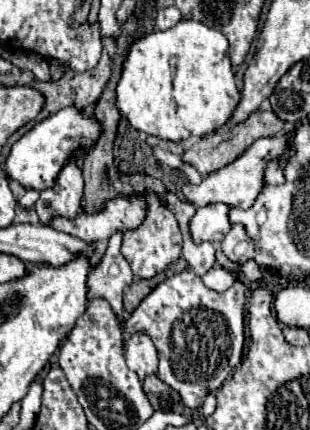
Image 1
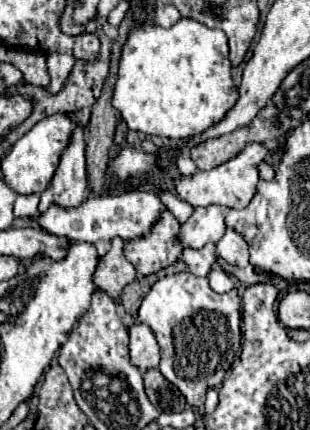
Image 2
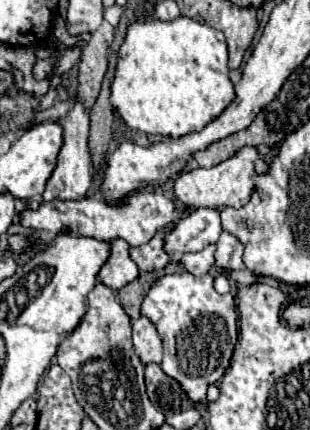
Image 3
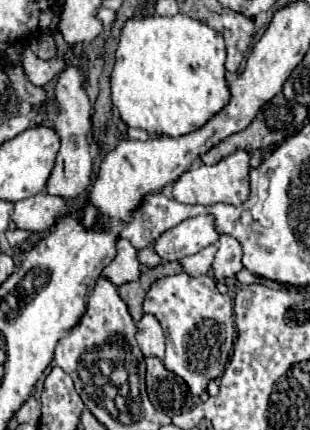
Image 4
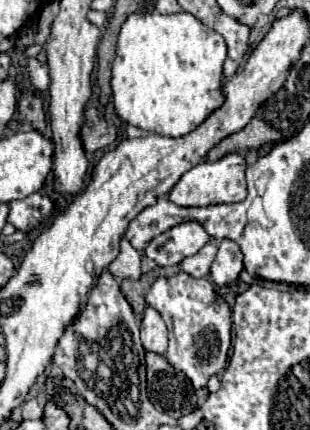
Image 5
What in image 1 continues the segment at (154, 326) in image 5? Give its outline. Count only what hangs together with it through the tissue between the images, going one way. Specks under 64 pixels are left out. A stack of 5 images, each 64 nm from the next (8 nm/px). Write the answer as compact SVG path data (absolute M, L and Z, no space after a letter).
M134 332L126 340L126 364L140 376L140 380L156 372L158 352L152 344L152 338L146 332Z

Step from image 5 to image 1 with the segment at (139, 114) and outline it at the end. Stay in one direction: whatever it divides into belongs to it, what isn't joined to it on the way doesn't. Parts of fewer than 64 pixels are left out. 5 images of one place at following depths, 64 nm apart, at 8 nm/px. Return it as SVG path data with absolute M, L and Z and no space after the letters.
M180 20L168 30L156 30L130 44L120 82L116 86L116 106L132 128L174 142L218 130L226 124L238 102L240 92L230 68L226 36L196 20Z

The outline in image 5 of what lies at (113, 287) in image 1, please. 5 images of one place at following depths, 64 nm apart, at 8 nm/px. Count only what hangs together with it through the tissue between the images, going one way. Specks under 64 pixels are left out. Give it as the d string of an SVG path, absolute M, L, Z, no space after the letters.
M122 238L122 244L120 244L120 254L118 258L108 266L108 270L118 278L118 280L124 280L124 278L132 278L132 280L138 280L140 278L140 252L136 248L132 248L132 244Z

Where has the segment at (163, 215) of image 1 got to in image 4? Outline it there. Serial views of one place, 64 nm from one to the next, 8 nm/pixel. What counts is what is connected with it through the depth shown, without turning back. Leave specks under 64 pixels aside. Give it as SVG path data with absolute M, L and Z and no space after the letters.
M152 246L140 250L140 252L138 252L138 260L140 260L144 266L156 266L156 264L160 264L160 258L154 254Z

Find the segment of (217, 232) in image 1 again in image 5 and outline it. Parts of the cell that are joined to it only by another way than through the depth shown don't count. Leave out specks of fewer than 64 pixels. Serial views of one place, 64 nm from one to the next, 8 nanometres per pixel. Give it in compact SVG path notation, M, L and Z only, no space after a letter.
M184 222L152 238L144 256L154 260L158 266L176 266L184 258L194 256L206 242L210 242L210 236L198 222Z

